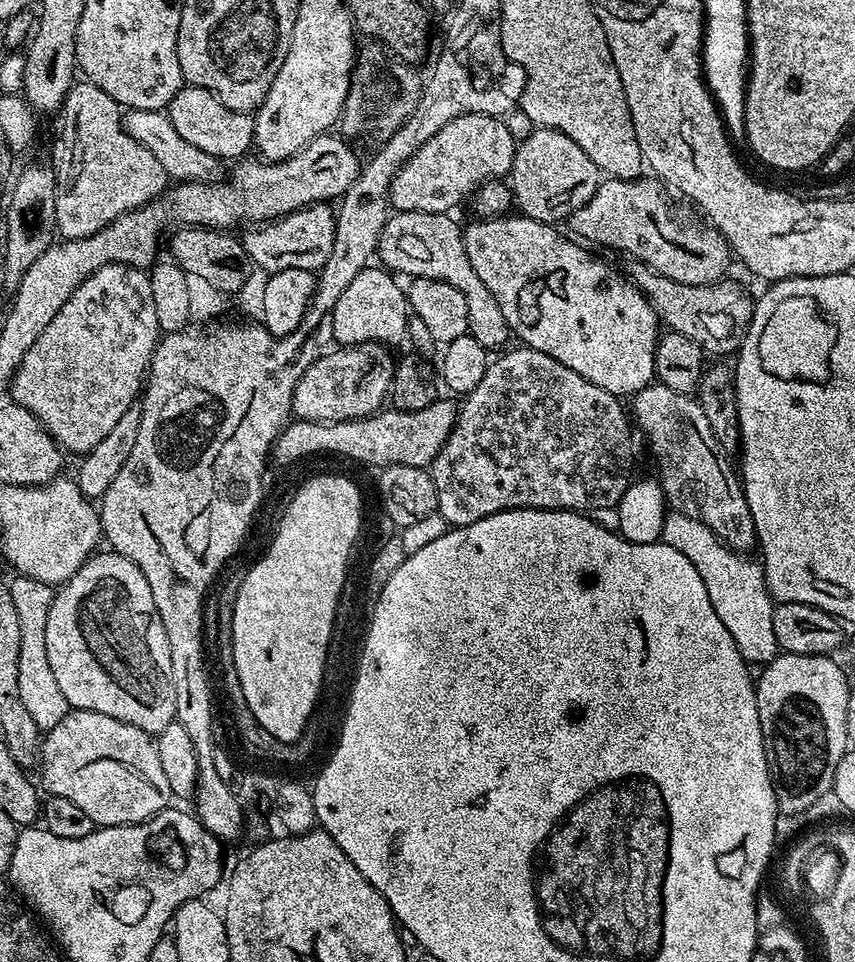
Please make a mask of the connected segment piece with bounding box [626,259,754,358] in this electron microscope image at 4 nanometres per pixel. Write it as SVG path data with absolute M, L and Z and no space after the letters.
M629 259L627 263L628 279L652 303L652 308L665 329L686 334L686 338L700 345L705 353L712 355L713 352L716 355L713 357L716 358L728 358L740 351L740 343L748 332L754 307L754 296L742 285L735 284L732 278L725 278L717 280L715 284L686 286L682 282L674 282L658 274L653 268L637 260Z

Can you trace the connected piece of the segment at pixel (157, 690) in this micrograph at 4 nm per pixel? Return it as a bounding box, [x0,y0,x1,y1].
[46,550,176,734]

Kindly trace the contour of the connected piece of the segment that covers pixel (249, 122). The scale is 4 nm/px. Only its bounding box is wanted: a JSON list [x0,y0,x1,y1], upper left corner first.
[166,88,256,162]

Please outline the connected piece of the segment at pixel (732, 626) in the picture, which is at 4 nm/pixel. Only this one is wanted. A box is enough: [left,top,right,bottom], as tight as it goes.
[662,510,780,666]

